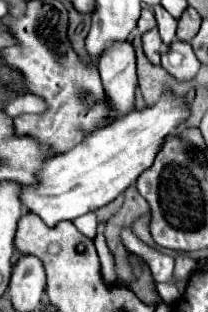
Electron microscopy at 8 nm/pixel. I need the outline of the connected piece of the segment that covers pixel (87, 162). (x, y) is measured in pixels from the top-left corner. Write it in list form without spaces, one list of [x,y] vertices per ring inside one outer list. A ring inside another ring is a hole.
[[[163,94],[155,106],[131,112],[123,120],[97,130],[73,150],[51,158],[41,168],[37,186],[23,186],[21,200],[25,210],[39,214],[43,222],[55,226],[61,220],[75,220],[81,214],[109,204],[153,164],[153,156],[165,136],[169,136],[187,116],[189,106],[183,100]]]

